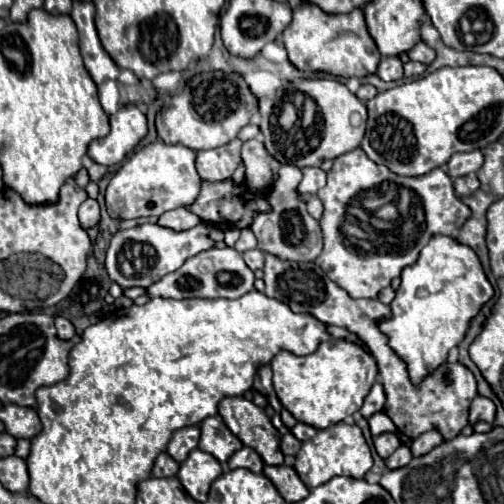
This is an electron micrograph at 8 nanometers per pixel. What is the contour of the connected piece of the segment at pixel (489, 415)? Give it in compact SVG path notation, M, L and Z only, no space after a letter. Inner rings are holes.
M477 395L469 409L469 421L471 423L477 423L477 421L493 423L493 419L495 419L495 403L483 395Z

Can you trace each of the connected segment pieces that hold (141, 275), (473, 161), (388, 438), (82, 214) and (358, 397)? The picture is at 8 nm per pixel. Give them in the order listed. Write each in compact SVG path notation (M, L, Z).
M145 223L145 225L125 229L125 231L117 231L107 249L107 259L105 259L107 273L109 273L111 281L115 281L121 289L149 287L151 283L159 281L167 273L179 269L189 257L193 257L205 249L211 249L213 241L207 237L209 229L211 229L211 225L199 223L197 227L193 227L189 231L175 233L171 229L159 227L153 223Z
M469 151L469 153L455 153L447 163L447 175L451 179L475 173L483 165L483 153L481 151Z
M381 433L381 435L373 437L373 445L375 445L377 453L379 453L383 459L387 459L387 457L397 449L399 443L401 443L401 441L399 441L399 437L397 437L395 433Z
M85 199L79 207L79 221L85 229L93 227L99 221L99 203L97 199Z
M325 341L311 355L293 355L291 351L279 351L273 361L273 387L281 405L301 423L325 429L343 421L361 409L363 399L369 395L377 381L377 361L363 347L351 341Z

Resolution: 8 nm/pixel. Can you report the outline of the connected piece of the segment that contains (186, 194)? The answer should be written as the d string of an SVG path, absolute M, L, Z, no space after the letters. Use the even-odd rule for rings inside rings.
M153 141L143 149L135 151L109 181L105 203L111 217L117 219L139 219L159 217L161 213L189 205L197 199L199 177L195 171L195 151L183 145L167 145Z

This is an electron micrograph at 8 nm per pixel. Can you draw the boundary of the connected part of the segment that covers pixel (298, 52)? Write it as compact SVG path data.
M301 3L301 7L293 11L293 21L283 31L283 37L289 61L299 71L323 71L335 77L361 79L369 73L375 73L381 59L381 53L367 31L361 9L353 9L345 15L327 15L311 3Z

